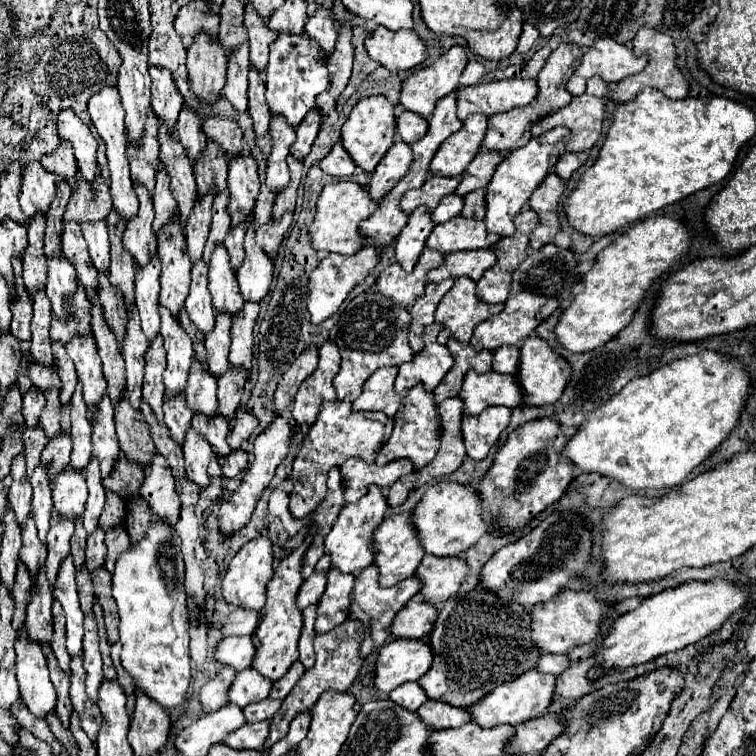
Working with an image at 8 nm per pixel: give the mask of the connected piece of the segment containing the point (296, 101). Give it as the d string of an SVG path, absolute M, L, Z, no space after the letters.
M280 31L278 39L270 45L270 59L266 71L262 73L266 79L266 101L270 111L284 115L292 127L296 127L306 117L306 113L316 103L316 95L326 91L330 85L326 55L320 45L308 37L308 33L294 35L292 31Z

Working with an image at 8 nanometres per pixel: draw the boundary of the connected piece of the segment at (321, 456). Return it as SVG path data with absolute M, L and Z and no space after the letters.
M334 401L334 403L322 403L320 413L310 427L308 435L304 437L294 463L292 471L288 475L288 481L292 483L290 491L290 515L296 519L308 517L314 507L326 497L326 475L332 467L338 467L342 461L350 457L358 457L366 463L374 461L374 455L378 447L384 443L384 423L368 419L366 413L352 411L352 401Z

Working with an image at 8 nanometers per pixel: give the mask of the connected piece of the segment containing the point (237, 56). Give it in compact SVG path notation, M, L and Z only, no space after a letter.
M244 41L234 51L228 53L228 75L222 93L238 111L246 111L248 107L248 99L246 99L248 65L250 65L248 41Z

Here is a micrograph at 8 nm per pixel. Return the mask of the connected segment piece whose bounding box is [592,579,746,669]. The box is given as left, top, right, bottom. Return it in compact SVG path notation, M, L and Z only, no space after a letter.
M720 579L718 583L684 583L672 591L648 597L634 611L620 615L612 623L604 641L592 651L596 667L626 669L696 643L712 631L718 631L728 615L742 607L742 599L746 599L746 591L742 591L742 587L734 587Z

